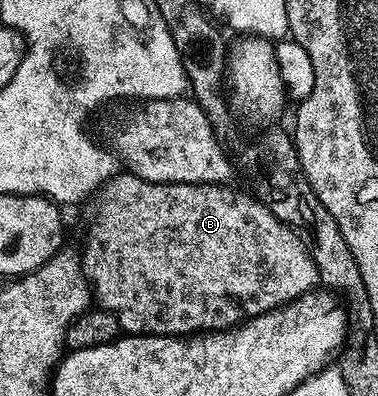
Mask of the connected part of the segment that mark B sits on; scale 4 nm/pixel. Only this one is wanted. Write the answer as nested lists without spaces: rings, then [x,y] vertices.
[[[116,173],[113,178],[107,180],[97,192],[97,200],[99,204],[96,205],[95,211],[99,216],[91,223],[91,232],[87,235],[87,244],[81,250],[81,258],[83,260],[83,273],[87,276],[87,282],[90,283],[93,292],[93,299],[102,310],[109,312],[110,315],[115,315],[119,322],[120,328],[128,335],[193,335],[196,333],[206,333],[209,331],[226,331],[238,324],[240,321],[246,320],[253,315],[264,315],[266,311],[272,311],[278,307],[285,306],[286,303],[291,303],[294,299],[299,299],[308,291],[316,290],[319,283],[319,270],[313,261],[313,257],[307,252],[307,247],[299,239],[299,232],[294,231],[292,227],[286,227],[283,222],[271,212],[270,207],[266,202],[259,201],[254,203],[247,195],[242,195],[239,191],[234,191],[234,186],[224,185],[221,183],[150,183],[141,177],[132,175],[130,173]]]

